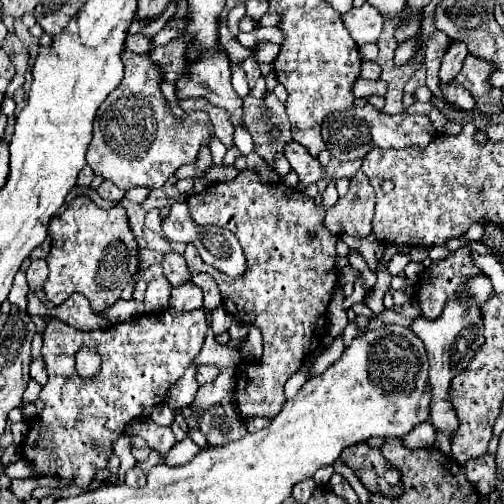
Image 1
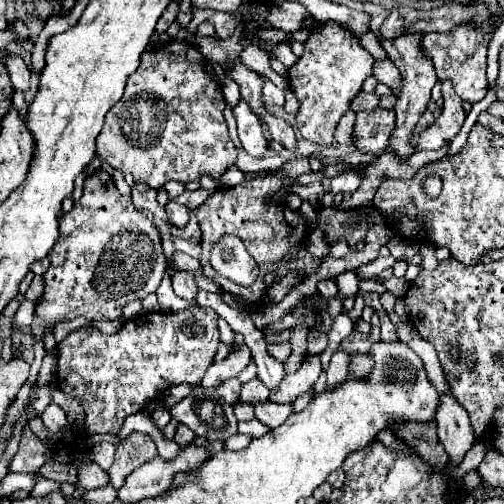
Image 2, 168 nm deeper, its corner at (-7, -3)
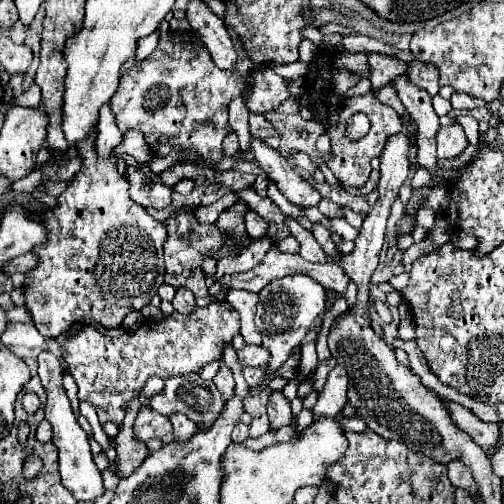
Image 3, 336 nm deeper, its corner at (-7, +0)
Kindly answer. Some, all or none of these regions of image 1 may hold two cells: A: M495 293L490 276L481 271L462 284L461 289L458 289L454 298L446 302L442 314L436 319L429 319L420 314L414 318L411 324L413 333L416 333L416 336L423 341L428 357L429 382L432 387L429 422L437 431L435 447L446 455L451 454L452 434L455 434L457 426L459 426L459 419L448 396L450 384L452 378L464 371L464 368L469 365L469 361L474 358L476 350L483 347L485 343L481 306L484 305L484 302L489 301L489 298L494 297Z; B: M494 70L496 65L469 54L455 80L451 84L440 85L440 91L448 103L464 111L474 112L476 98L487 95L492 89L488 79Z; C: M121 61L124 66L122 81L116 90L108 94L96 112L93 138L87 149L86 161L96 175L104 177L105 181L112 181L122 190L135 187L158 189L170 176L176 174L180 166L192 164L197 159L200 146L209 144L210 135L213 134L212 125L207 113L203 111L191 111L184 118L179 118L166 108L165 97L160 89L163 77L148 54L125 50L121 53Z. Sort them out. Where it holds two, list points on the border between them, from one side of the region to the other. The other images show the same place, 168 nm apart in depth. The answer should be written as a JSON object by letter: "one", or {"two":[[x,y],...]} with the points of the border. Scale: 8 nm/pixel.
{"A":"one","B":{"two":[[451,84],[463,86],[475,98]]},"C":"one"}

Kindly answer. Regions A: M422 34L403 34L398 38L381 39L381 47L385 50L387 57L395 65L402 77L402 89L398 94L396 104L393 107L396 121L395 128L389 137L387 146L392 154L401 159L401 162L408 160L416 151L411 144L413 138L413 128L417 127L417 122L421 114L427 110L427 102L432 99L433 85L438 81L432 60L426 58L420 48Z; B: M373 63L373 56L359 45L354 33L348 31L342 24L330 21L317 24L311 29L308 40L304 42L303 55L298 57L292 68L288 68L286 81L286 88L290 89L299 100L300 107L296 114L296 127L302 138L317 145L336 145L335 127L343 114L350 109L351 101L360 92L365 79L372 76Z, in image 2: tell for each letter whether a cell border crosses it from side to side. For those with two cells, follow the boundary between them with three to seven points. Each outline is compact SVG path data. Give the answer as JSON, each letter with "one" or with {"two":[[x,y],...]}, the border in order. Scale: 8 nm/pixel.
{"A":"one","B":"one"}

